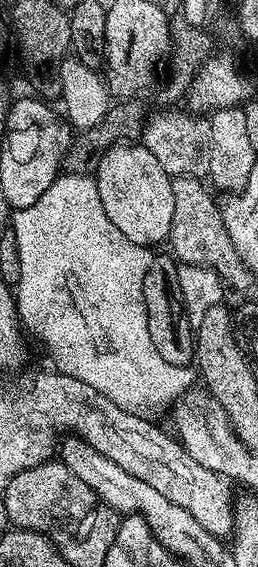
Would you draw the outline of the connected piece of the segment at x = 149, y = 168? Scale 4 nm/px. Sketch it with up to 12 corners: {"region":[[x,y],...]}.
{"region":[[144,143],[95,173],[107,218],[136,244],[168,241],[173,183]]}

